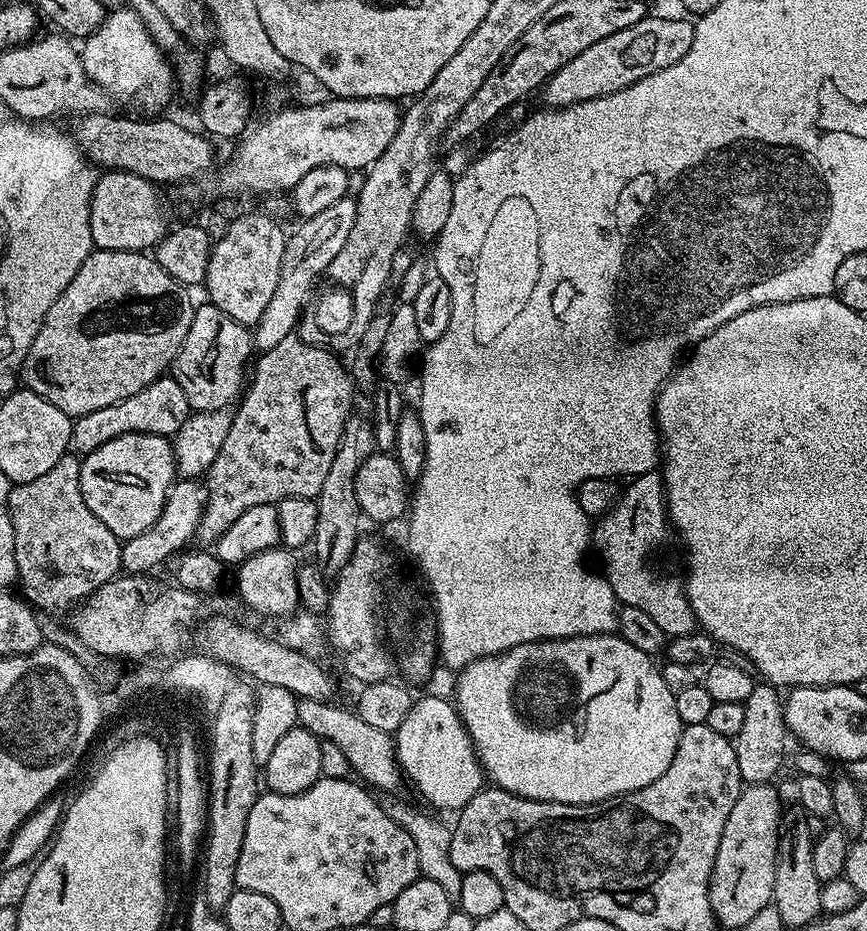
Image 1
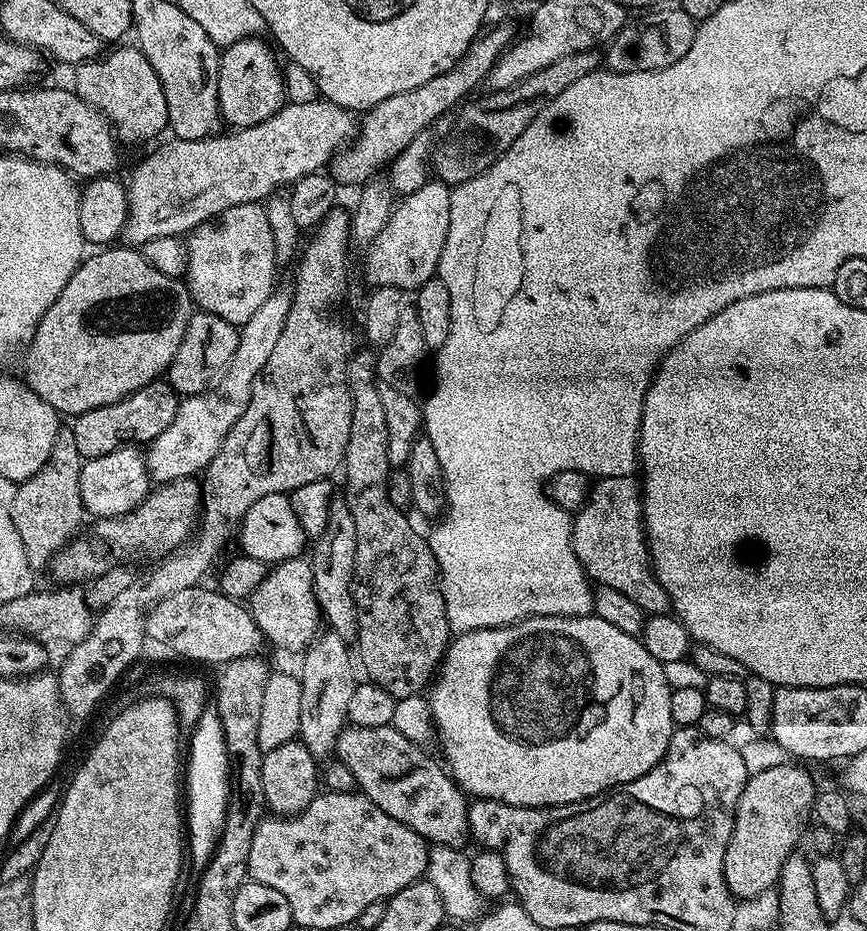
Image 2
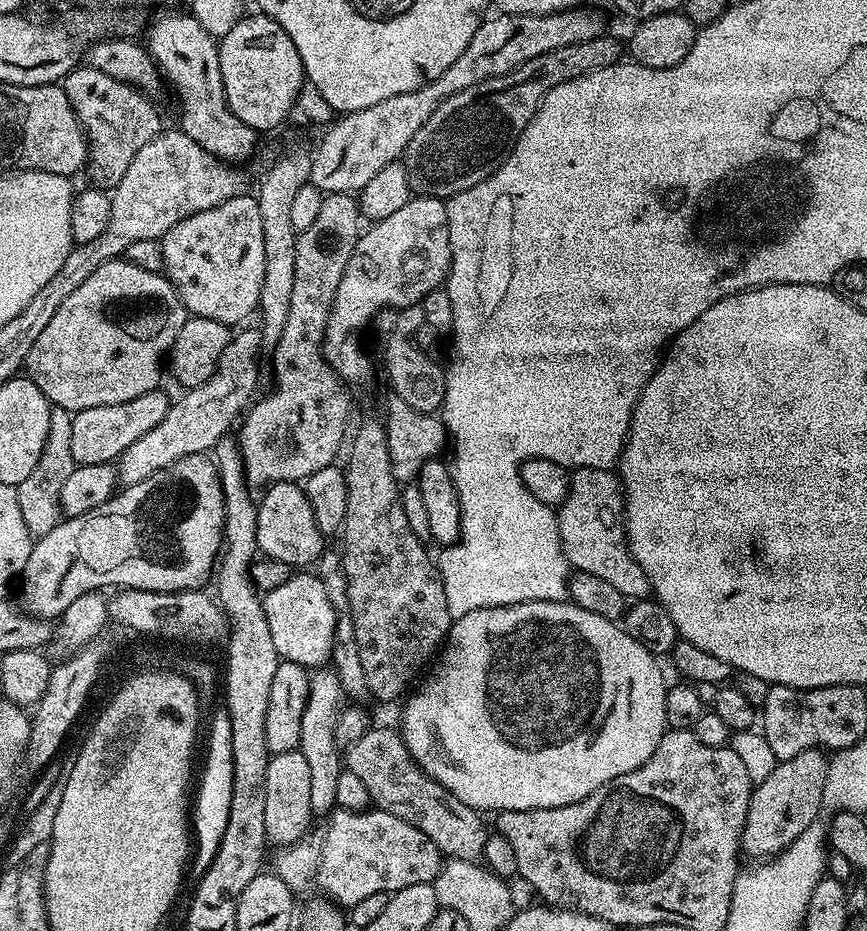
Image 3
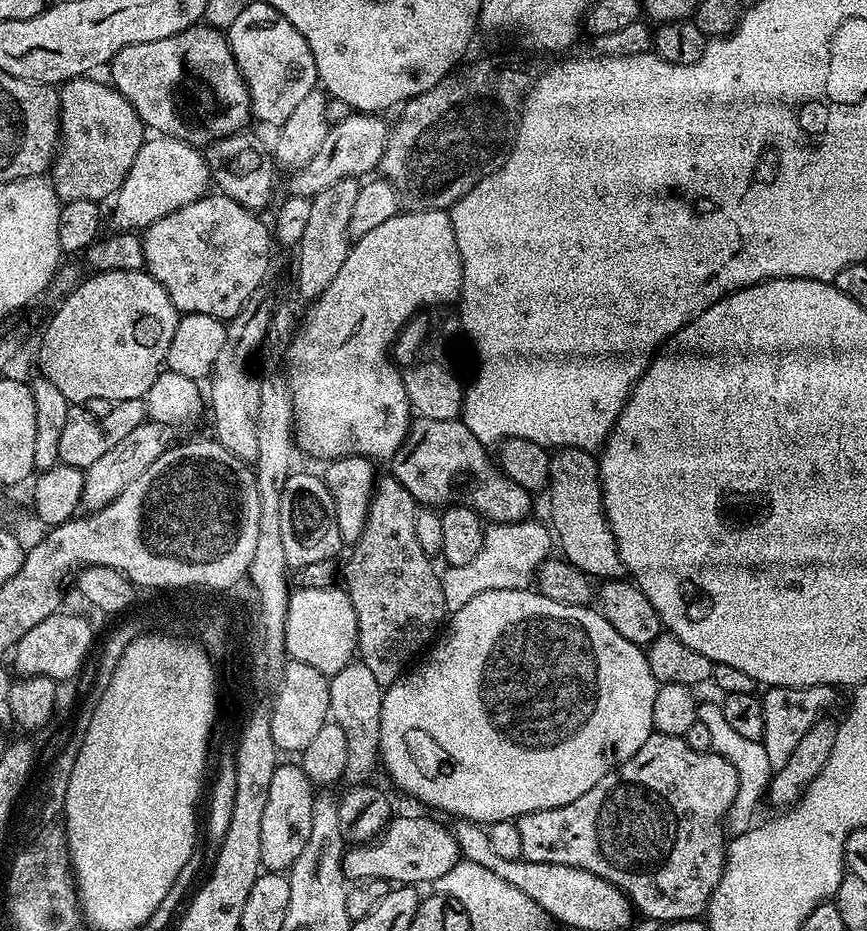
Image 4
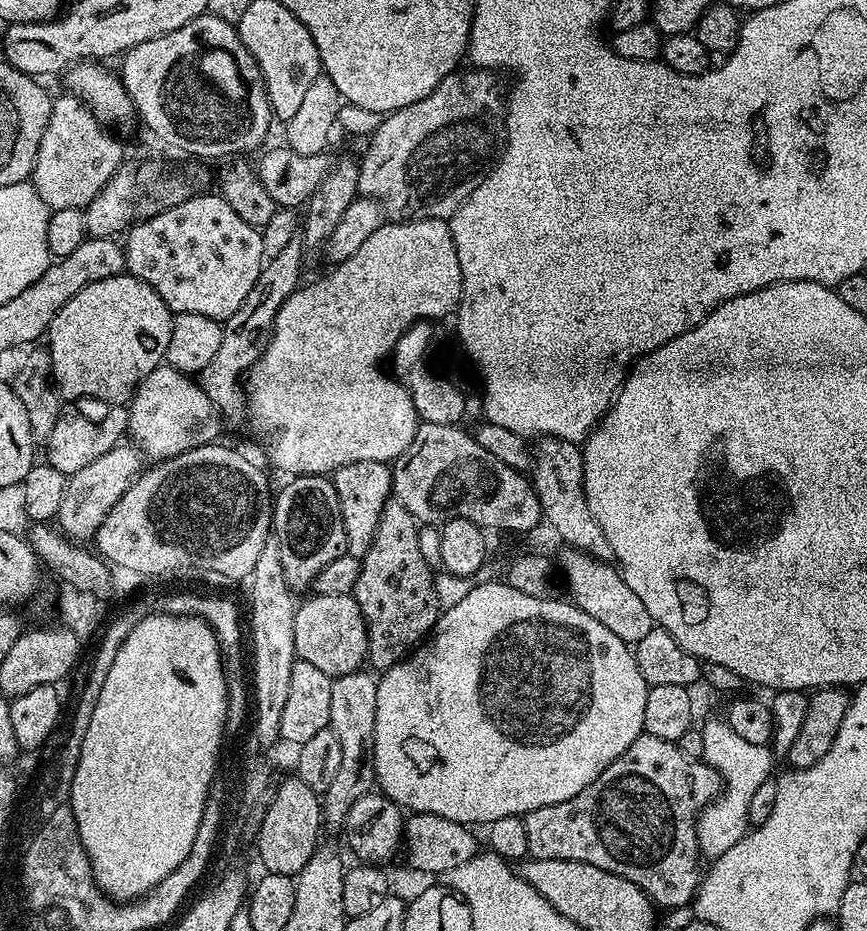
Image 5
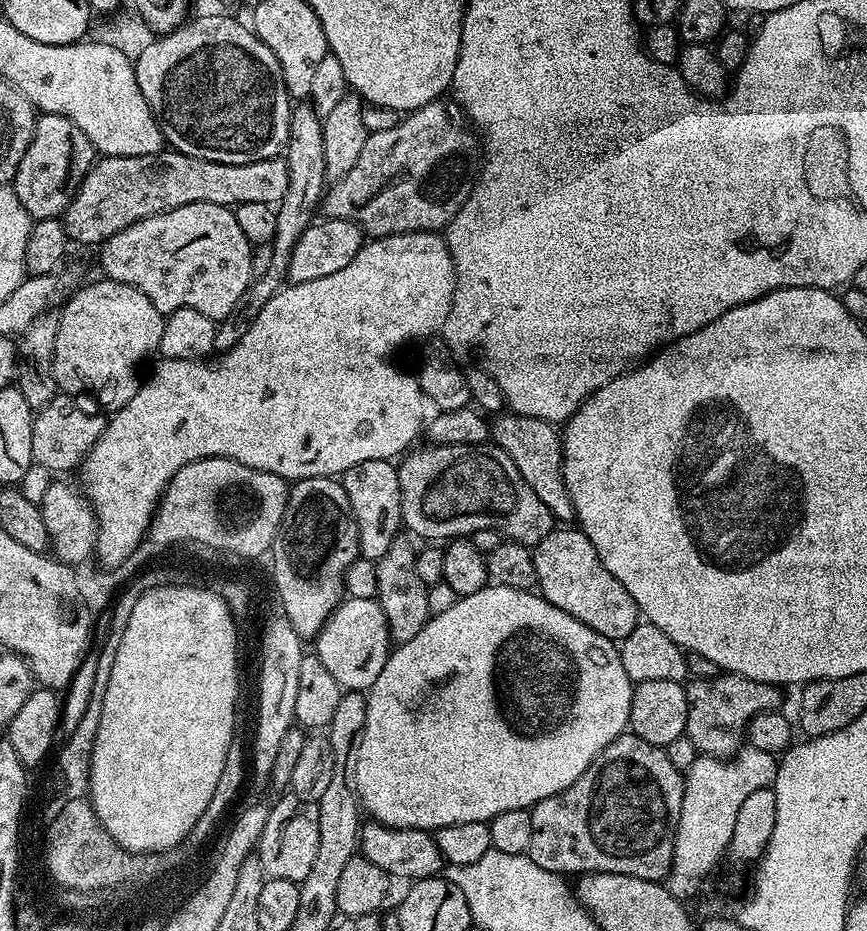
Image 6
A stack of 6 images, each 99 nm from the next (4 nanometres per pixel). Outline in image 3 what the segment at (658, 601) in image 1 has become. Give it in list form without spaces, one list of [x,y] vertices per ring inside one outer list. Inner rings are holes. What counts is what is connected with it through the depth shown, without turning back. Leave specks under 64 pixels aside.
[[[577,468],[568,481],[568,496],[556,512],[564,557],[575,571],[594,574],[616,587],[629,601],[645,599],[652,587],[628,550],[624,534],[624,489],[615,471],[606,468]]]

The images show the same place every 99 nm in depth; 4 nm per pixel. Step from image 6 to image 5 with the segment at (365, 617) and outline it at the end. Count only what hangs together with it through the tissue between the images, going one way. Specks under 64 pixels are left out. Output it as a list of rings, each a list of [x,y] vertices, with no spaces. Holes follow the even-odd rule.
[[[313,595],[311,599],[305,604],[303,601],[296,609],[294,646],[297,657],[318,666],[318,670],[333,678],[361,671],[368,659],[368,626],[355,597]]]

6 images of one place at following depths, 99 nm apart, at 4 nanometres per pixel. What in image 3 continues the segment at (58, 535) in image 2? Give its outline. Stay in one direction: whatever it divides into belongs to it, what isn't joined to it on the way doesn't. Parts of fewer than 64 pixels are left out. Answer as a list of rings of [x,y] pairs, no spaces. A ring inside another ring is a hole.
[[[53,407],[50,414],[50,428],[46,434],[46,446],[42,446],[42,458],[38,458],[38,466],[30,470],[30,475],[20,484],[15,485],[22,519],[26,524],[26,530],[33,538],[50,534],[50,530],[54,530],[54,526],[62,519],[60,511],[62,486],[78,466],[74,453],[70,451],[70,441],[74,435],[72,418],[73,413],[64,408]]]

